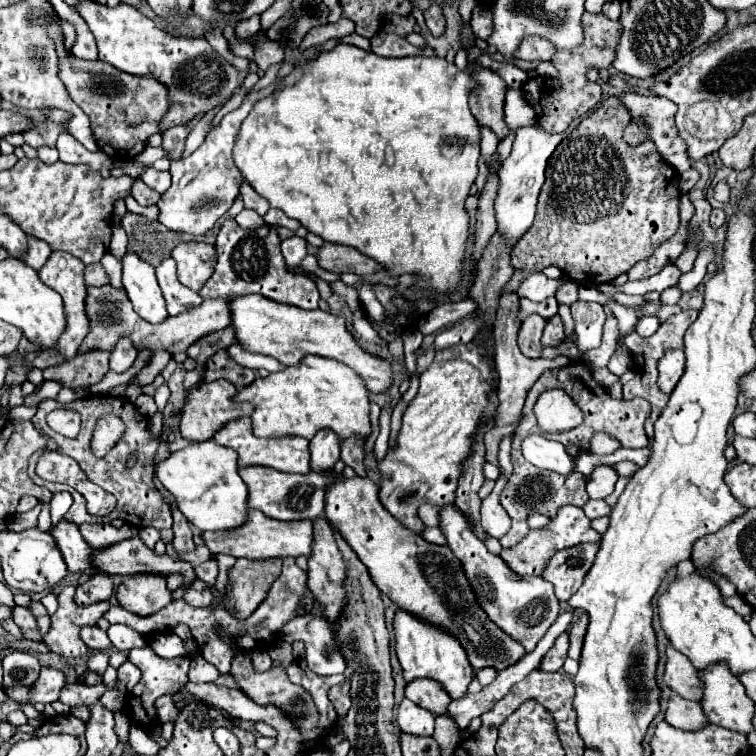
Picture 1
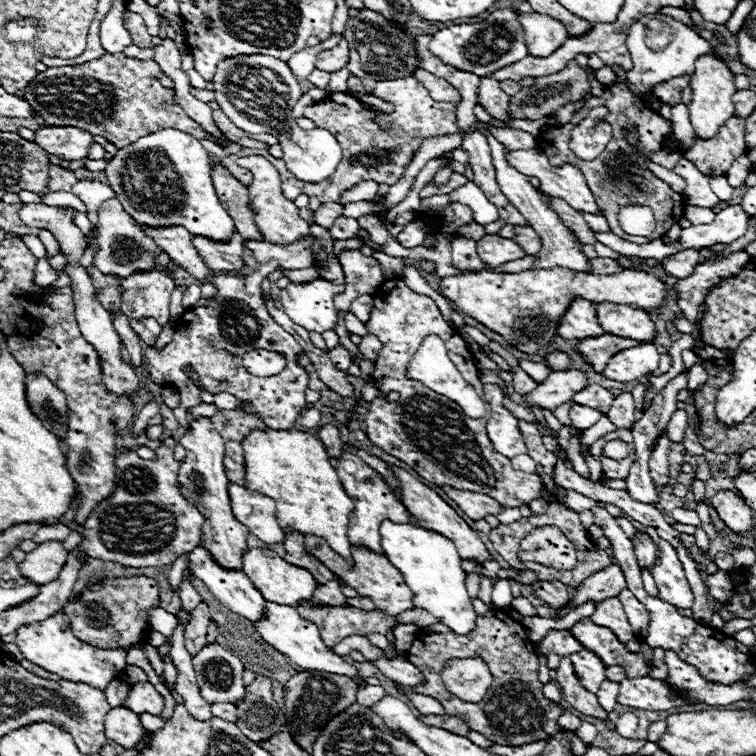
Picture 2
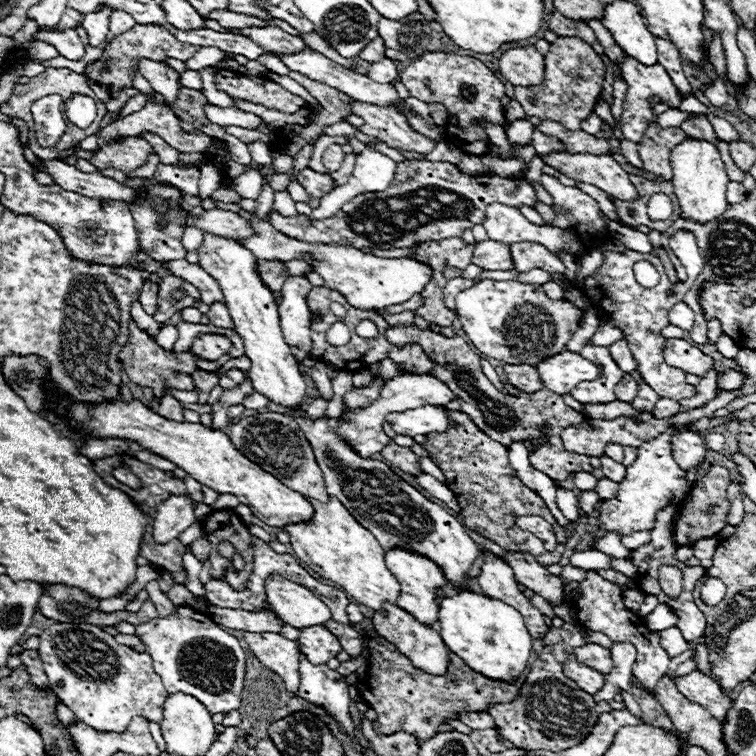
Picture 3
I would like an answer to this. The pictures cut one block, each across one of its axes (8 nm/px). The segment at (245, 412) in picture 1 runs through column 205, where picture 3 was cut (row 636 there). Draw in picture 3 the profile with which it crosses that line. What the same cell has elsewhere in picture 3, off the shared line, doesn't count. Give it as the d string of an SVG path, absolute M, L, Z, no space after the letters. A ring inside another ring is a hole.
M382 604L382 612L376 612L372 616L374 630L382 638L396 644L396 648L400 648L400 652L404 652L412 660L412 664L416 664L416 668L424 668L426 672L432 672L432 674L444 674L446 672L448 648L442 642L442 636L434 626L426 626L426 624L418 622L414 616L410 616L408 612L404 612L396 604ZM382 612L386 612L386 614L382 614Z

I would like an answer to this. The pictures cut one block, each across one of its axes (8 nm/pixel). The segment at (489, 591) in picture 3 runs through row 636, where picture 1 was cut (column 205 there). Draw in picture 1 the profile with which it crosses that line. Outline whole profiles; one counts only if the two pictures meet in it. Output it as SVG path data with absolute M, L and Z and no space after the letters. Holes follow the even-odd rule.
M250 510L250 516L242 528L224 530L224 532L204 532L204 542L212 554L228 554L234 558L248 558L248 560L268 560L268 558L298 558L312 554L312 520L298 520L298 522L282 522L264 516L258 510Z

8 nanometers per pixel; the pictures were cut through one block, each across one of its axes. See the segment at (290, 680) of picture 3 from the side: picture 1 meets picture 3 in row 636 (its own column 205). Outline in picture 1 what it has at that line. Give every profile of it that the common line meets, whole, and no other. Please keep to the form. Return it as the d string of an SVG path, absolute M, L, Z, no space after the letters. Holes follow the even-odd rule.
M182 242L172 258L178 264L178 278L184 286L200 292L216 270L216 248L204 242Z

